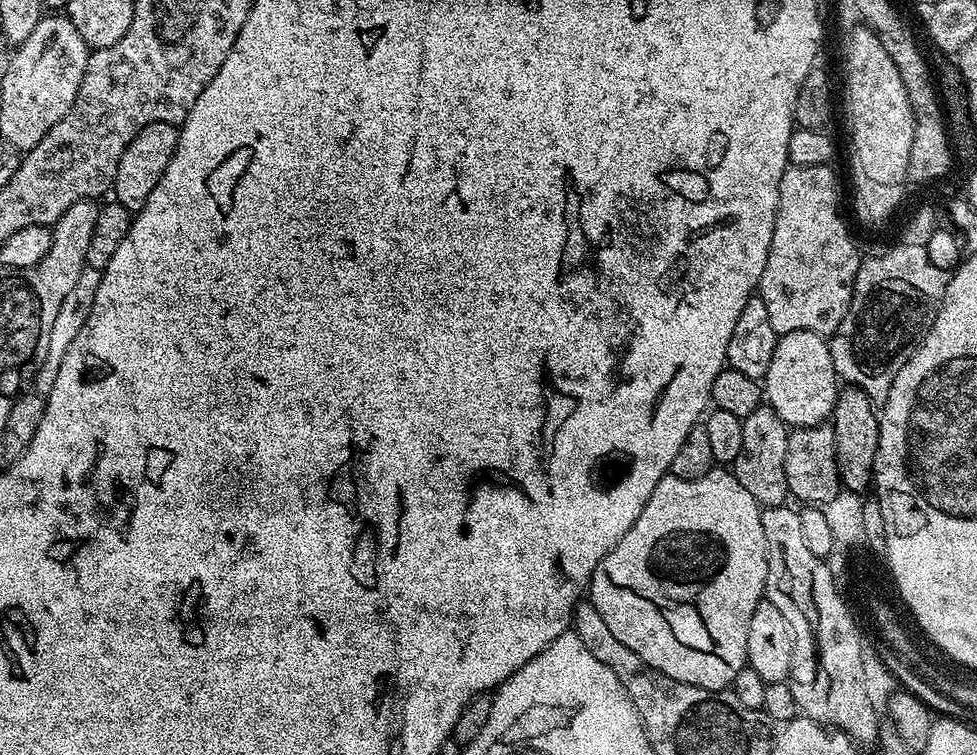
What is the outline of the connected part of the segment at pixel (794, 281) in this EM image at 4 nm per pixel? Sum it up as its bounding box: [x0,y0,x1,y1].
[758,164,862,338]

